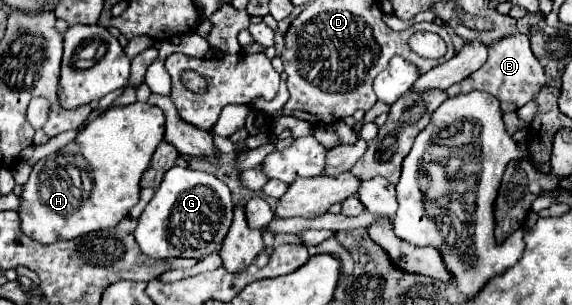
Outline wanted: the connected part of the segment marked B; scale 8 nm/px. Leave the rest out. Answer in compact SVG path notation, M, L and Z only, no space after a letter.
M516 33L516 35L504 37L498 43L488 45L488 49L490 49L488 51L488 61L476 73L468 75L464 81L446 89L446 93L450 97L458 95L458 93L470 93L474 89L482 89L482 91L488 91L490 95L498 97L500 105L502 105L502 111L508 113L508 111L516 111L522 105L526 105L528 101L532 101L536 97L536 93L546 85L544 67L540 65L540 61L532 53L530 39L526 35Z

